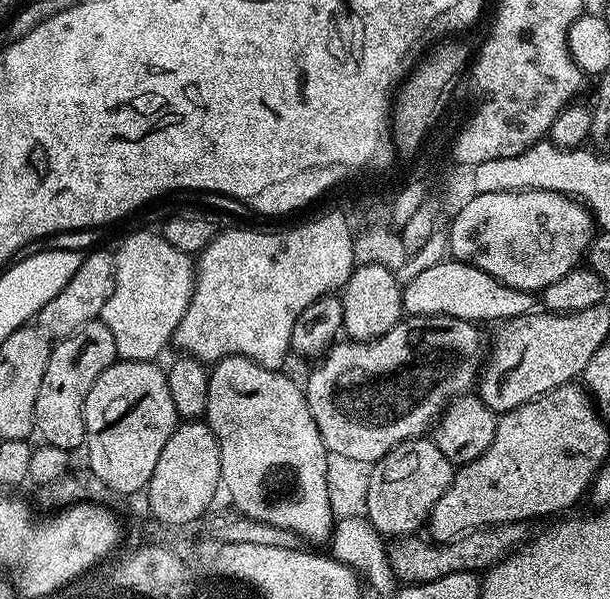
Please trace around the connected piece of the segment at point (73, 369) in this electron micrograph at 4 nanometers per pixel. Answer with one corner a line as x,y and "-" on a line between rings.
100,319
92,320
83,330
52,345
33,415
36,431
39,436
41,432
40,439
44,443
66,450
80,449
84,445
85,399
91,386
95,386
95,378
116,364
118,359
115,337

